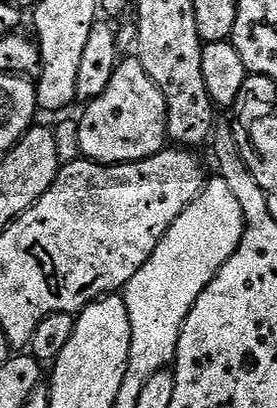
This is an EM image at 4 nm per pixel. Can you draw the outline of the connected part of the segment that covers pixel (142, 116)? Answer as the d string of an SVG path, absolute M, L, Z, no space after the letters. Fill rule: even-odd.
M134 55L125 56L117 64L110 87L83 108L84 114L78 117L78 143L87 160L97 161L99 165L125 165L152 157L165 148L168 108L162 99L162 91L154 87Z

